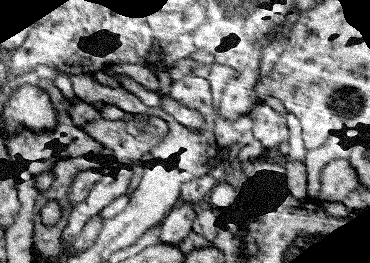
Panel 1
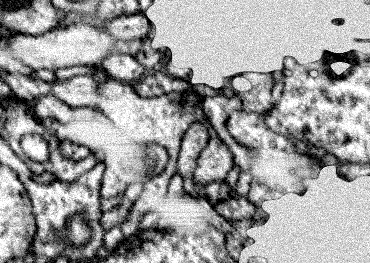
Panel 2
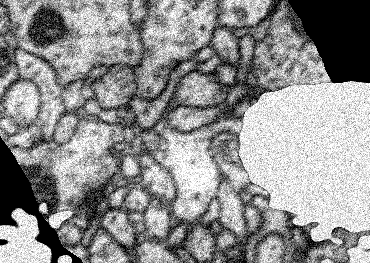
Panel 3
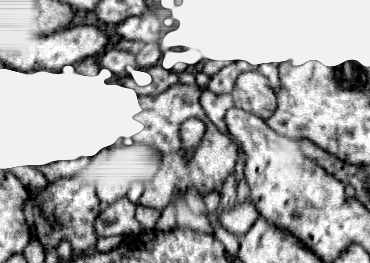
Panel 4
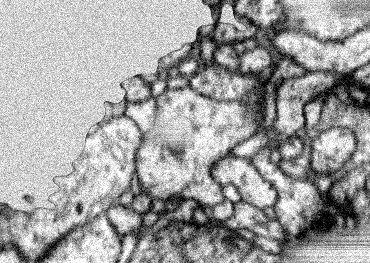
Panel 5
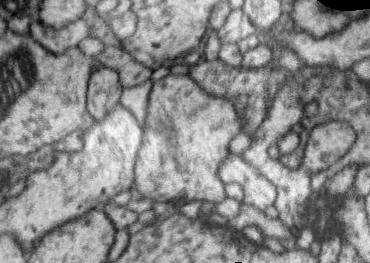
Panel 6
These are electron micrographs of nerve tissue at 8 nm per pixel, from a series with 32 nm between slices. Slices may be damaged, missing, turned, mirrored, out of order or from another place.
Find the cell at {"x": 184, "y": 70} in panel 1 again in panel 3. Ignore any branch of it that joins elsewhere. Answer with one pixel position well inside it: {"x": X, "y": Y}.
{"x": 223, "y": 73}

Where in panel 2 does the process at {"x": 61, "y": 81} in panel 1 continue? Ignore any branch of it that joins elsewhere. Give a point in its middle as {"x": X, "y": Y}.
{"x": 114, "y": 236}

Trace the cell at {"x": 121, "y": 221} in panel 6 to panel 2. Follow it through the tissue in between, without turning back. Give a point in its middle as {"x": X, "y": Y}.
{"x": 237, "y": 208}

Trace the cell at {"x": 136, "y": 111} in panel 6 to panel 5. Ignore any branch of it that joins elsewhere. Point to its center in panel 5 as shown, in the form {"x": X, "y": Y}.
{"x": 142, "y": 113}

